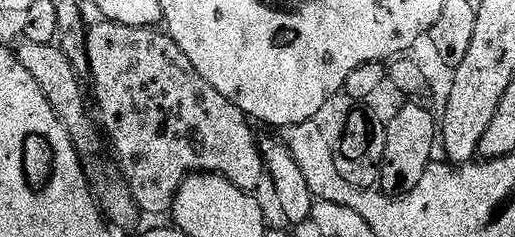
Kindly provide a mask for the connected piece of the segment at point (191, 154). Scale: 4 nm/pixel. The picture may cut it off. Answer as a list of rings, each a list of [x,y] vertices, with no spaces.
[[[97,20],[94,26],[92,23],[88,32],[87,56],[95,110],[104,133],[106,130],[113,141],[124,185],[142,215],[168,215],[179,188],[190,174],[221,174],[240,190],[257,192],[267,175],[261,142],[253,135],[254,123],[249,115],[231,104],[223,92],[215,92],[215,88],[195,72],[195,64],[183,56],[183,48],[175,44],[169,33],[161,28],[124,26],[104,20]]]

